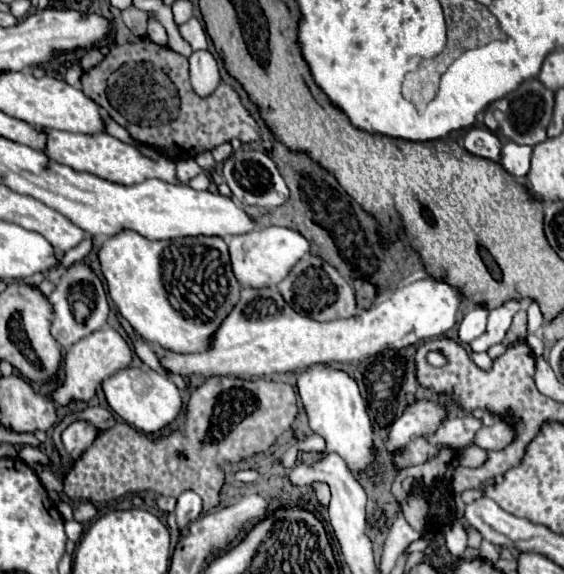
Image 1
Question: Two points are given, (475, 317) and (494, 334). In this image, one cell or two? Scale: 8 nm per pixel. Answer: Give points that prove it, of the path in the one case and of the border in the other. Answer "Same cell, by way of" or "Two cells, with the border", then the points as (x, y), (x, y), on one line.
Two cells, with the border (467, 347), (476, 338), (482, 336), (482, 334), (486, 332), (489, 311)

